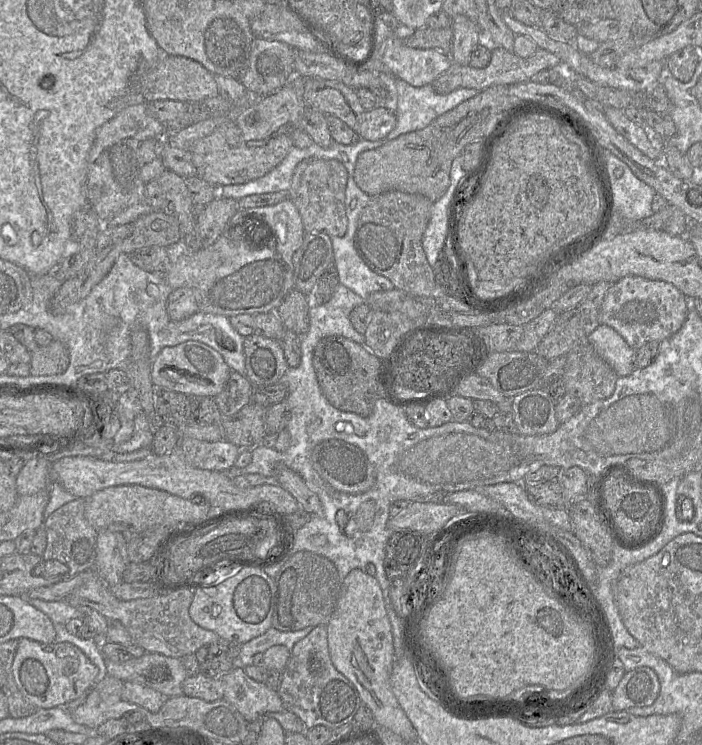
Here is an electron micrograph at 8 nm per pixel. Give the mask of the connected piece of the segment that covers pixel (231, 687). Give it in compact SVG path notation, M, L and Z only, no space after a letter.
M232 668L222 674L220 680L223 686L223 699L234 705L248 721L258 718L270 718L267 714L284 709L284 704L277 691L270 689L266 683L251 679L242 668Z

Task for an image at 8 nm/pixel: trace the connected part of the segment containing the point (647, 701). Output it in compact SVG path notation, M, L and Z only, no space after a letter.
M639 666L625 672L612 693L612 709L628 710L632 707L652 705L660 692L660 682L653 669Z

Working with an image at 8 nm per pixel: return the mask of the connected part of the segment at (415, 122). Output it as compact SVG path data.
M396 79L396 89L397 123L395 128L381 139L381 144L384 145L403 134L424 129L440 115L479 93L476 89L459 88L441 95L435 92L432 84L414 87L401 79Z

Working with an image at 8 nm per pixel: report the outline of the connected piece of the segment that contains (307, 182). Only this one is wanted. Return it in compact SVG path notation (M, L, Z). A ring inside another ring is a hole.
M319 154L298 164L288 192L289 199L300 213L306 233L325 233L330 237L343 237L346 234L348 220L345 192L348 177L348 172L335 157L328 158Z

